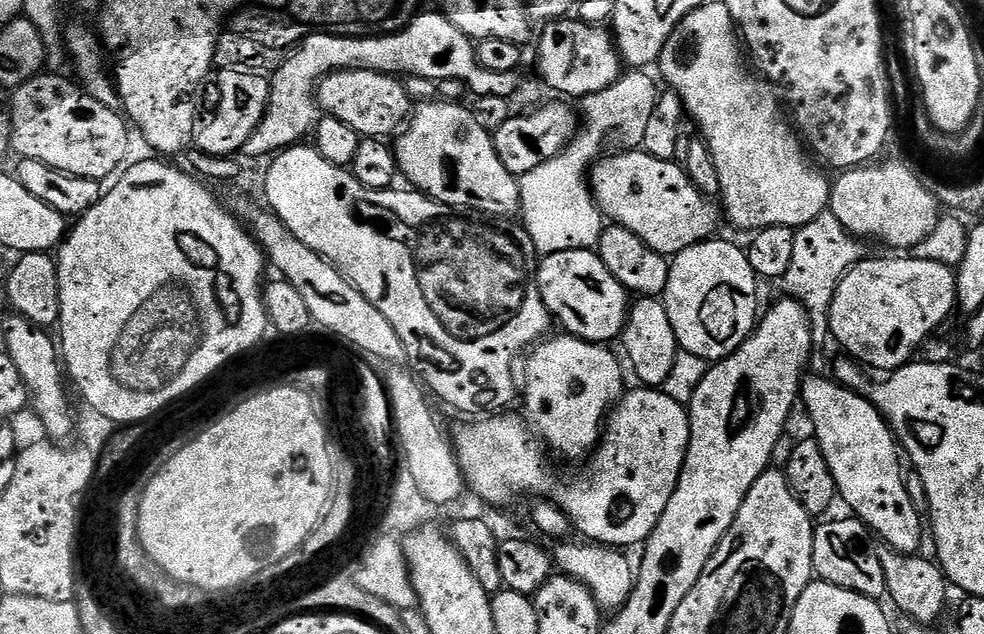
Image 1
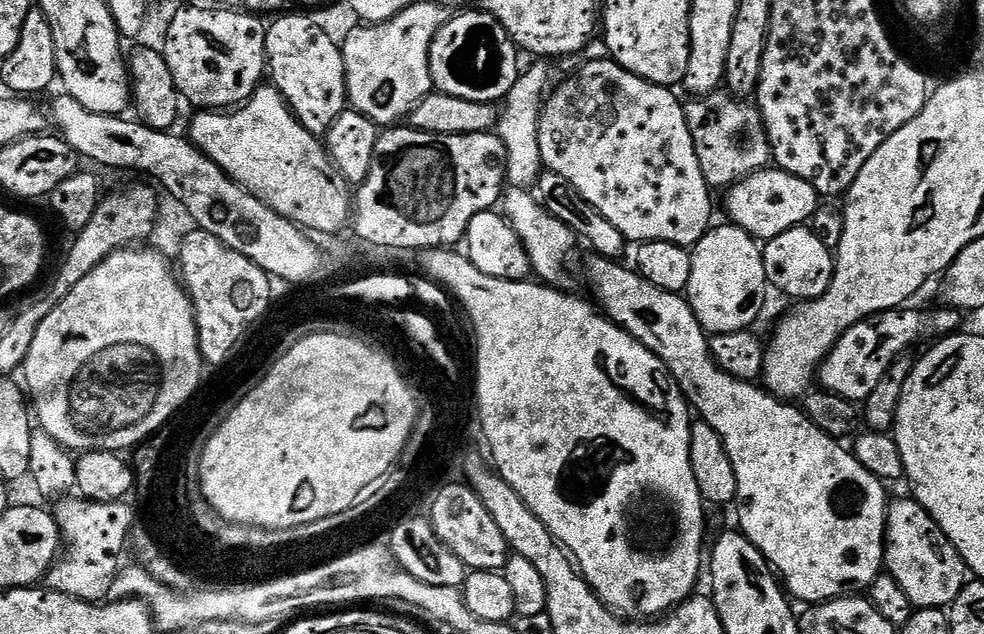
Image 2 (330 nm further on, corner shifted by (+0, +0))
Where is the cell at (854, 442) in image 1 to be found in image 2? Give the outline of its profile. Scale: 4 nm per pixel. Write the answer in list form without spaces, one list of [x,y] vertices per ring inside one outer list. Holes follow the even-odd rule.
[[[893,499],[889,503],[884,526],[884,568],[887,575],[892,576],[894,582],[898,582],[898,586],[902,586],[902,590],[906,590],[906,598],[910,598],[913,609],[947,609],[955,602],[965,586],[964,560],[957,554],[955,546],[944,537],[944,532],[936,525],[931,514],[916,499],[907,499]]]

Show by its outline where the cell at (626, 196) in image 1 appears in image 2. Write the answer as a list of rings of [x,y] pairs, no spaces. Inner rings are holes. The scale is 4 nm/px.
[[[775,166],[739,180],[727,189],[725,196],[728,196],[724,200],[724,208],[728,211],[727,219],[760,242],[778,238],[778,234],[791,228],[807,225],[822,204],[821,196],[816,193],[814,186],[810,186],[810,182],[802,182],[802,178],[794,178],[794,174]]]

